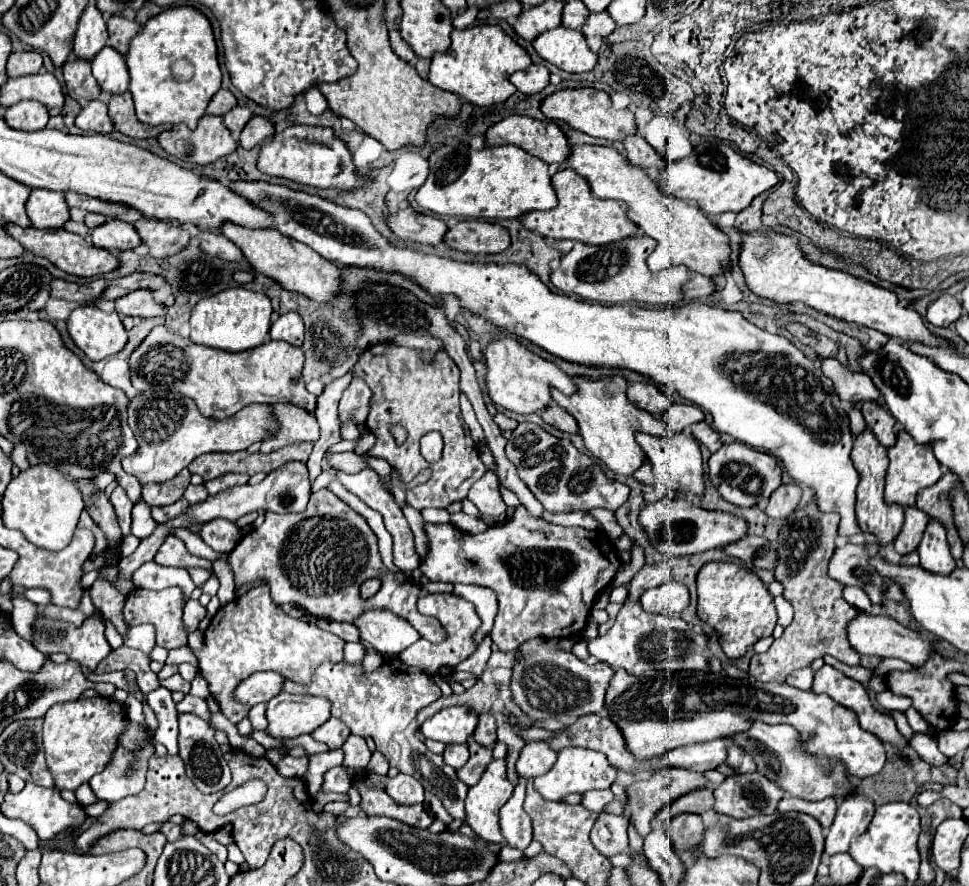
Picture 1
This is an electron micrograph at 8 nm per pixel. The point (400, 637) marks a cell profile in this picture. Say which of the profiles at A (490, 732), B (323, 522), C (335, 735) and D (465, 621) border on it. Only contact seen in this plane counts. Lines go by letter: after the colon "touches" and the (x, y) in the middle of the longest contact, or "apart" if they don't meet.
A: apart
B: touches (395, 614)
C: apart
D: touches (410, 646)

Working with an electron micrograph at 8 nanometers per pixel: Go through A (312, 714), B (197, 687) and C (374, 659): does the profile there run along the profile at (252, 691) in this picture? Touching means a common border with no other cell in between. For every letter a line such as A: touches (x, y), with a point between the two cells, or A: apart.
A: touches (274, 696)
B: apart
C: apart

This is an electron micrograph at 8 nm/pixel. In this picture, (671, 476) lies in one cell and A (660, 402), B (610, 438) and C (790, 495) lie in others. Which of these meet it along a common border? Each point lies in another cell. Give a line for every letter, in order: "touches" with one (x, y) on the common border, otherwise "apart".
A: apart
B: touches (650, 435)
C: apart

